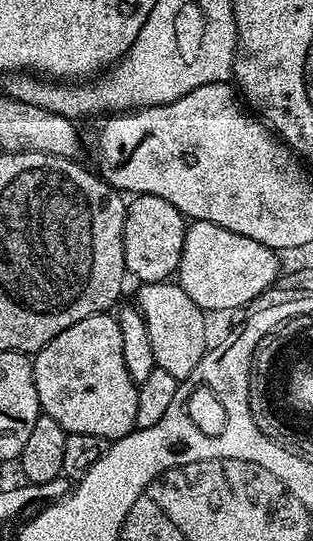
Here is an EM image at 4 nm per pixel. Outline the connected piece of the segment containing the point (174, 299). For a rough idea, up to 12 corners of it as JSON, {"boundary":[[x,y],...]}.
{"boundary":[[177,282],[143,283],[152,358],[184,381],[206,353],[207,313]]}

